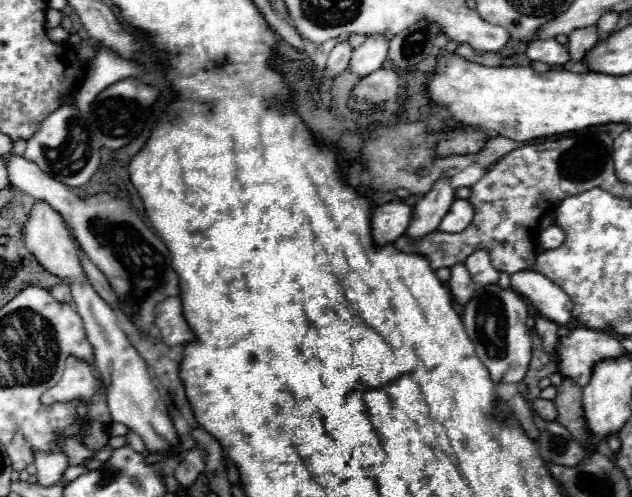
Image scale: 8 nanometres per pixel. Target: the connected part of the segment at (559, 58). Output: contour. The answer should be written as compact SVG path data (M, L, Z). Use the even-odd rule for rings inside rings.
M534 39L528 43L526 55L530 61L542 61L548 65L564 65L570 61L570 53L556 39Z

